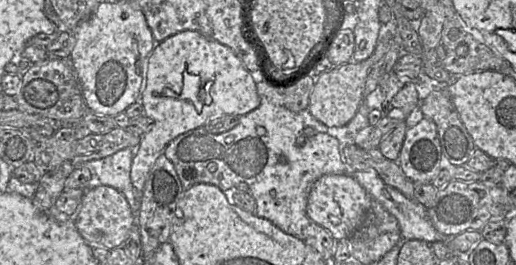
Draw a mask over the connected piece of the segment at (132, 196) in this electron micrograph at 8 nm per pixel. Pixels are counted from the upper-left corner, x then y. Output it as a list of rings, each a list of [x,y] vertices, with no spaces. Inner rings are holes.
[[[125,148],[105,158],[86,161],[82,166],[90,170],[94,186],[110,186],[125,196],[132,211],[134,226],[137,226],[142,191],[137,191],[130,179],[134,149]]]

